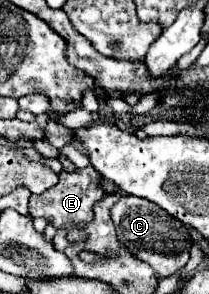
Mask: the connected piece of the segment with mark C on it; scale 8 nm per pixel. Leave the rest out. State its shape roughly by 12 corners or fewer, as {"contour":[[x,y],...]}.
{"contour":[[142,197],[112,209],[118,241],[160,277],[182,269],[182,221]]}

